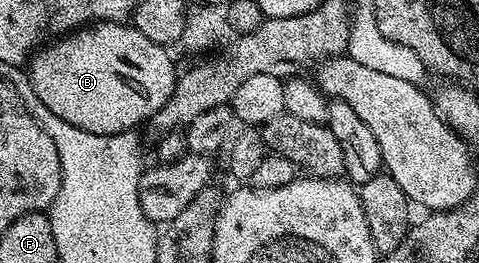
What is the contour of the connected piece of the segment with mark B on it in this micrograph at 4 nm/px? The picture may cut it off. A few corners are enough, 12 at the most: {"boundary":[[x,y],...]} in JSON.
{"boundary":[[125,22],[42,45],[35,96],[83,132],[153,118],[177,83]]}

